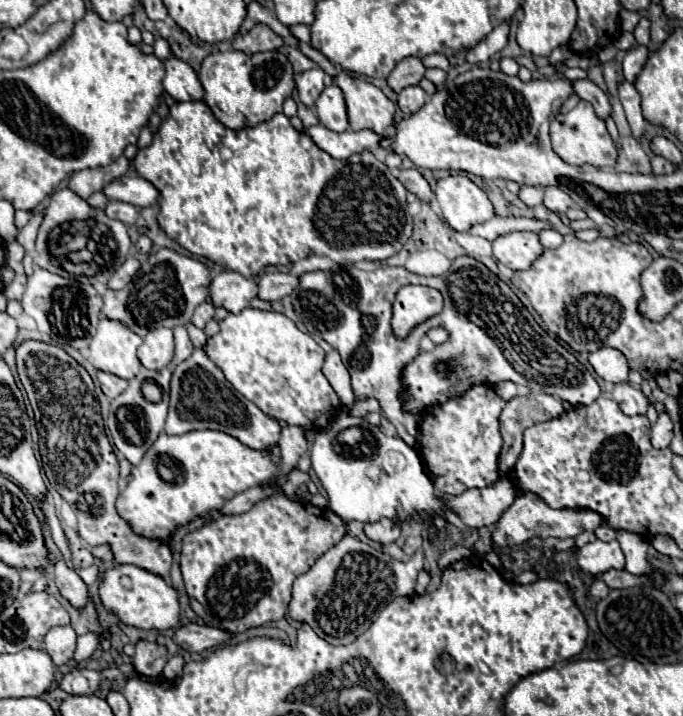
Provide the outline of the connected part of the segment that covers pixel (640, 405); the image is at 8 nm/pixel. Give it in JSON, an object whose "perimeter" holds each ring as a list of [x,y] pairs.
{"perimeter":[[[620,383],[620,385],[614,385],[612,387],[612,397],[614,401],[618,401],[620,409],[634,417],[634,415],[646,415],[648,407],[650,407],[650,401],[648,397],[642,393],[642,389],[636,389],[628,383]]]}

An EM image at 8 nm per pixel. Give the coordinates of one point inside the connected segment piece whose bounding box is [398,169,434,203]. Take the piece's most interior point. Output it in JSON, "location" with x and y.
{"location":[410,178]}

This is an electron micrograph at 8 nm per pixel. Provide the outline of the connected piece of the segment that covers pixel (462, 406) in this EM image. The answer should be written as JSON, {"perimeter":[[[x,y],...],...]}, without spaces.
{"perimeter":[[[472,385],[468,391],[448,399],[440,407],[432,407],[422,421],[420,455],[436,477],[436,489],[442,495],[462,495],[468,489],[490,487],[500,479],[498,455],[502,435],[498,417],[506,401],[490,385]]]}

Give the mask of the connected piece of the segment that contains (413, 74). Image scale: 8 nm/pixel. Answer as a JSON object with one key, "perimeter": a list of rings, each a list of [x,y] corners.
{"perimeter":[[[408,57],[408,59],[402,59],[388,75],[388,85],[396,93],[400,93],[408,85],[418,85],[424,79],[424,73],[426,73],[424,63],[416,57]]]}

